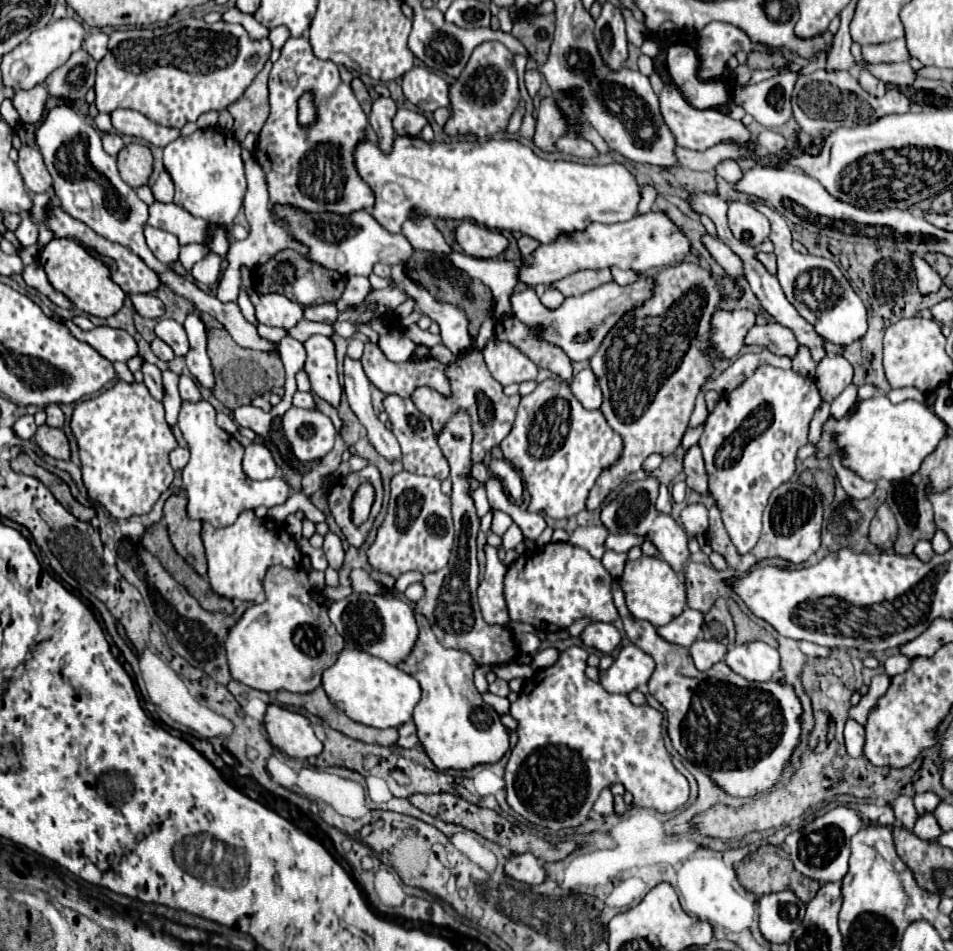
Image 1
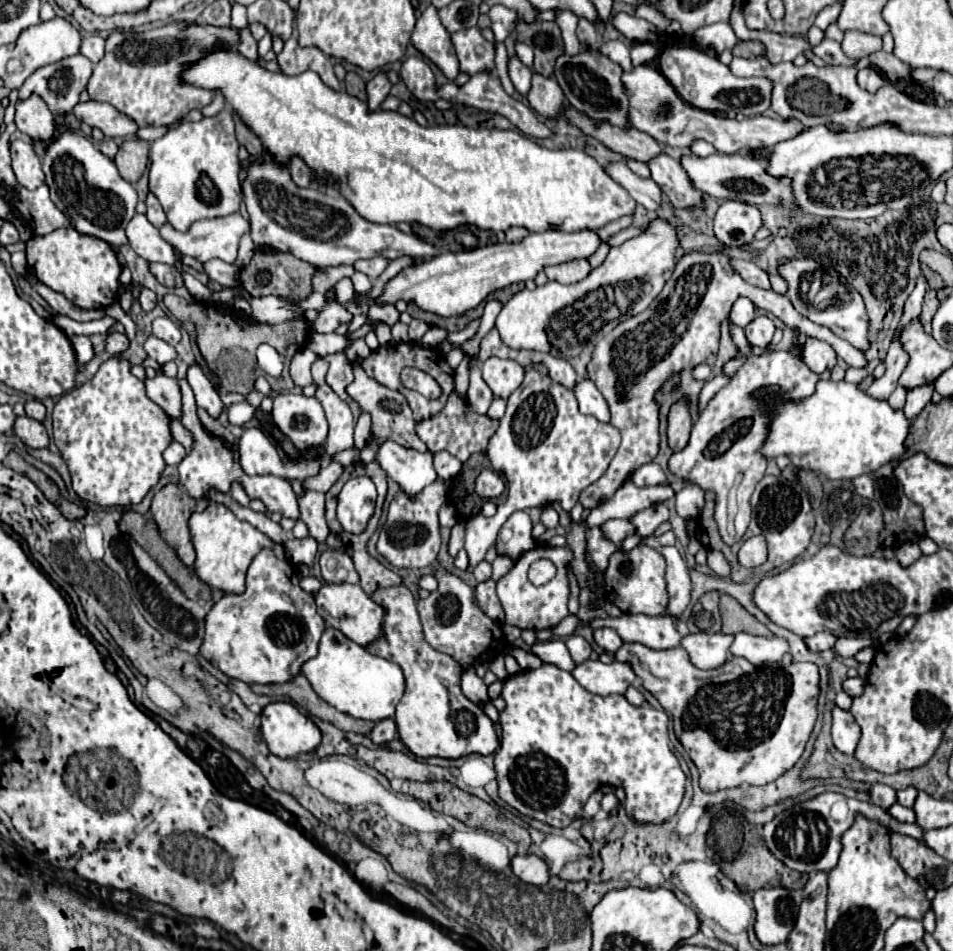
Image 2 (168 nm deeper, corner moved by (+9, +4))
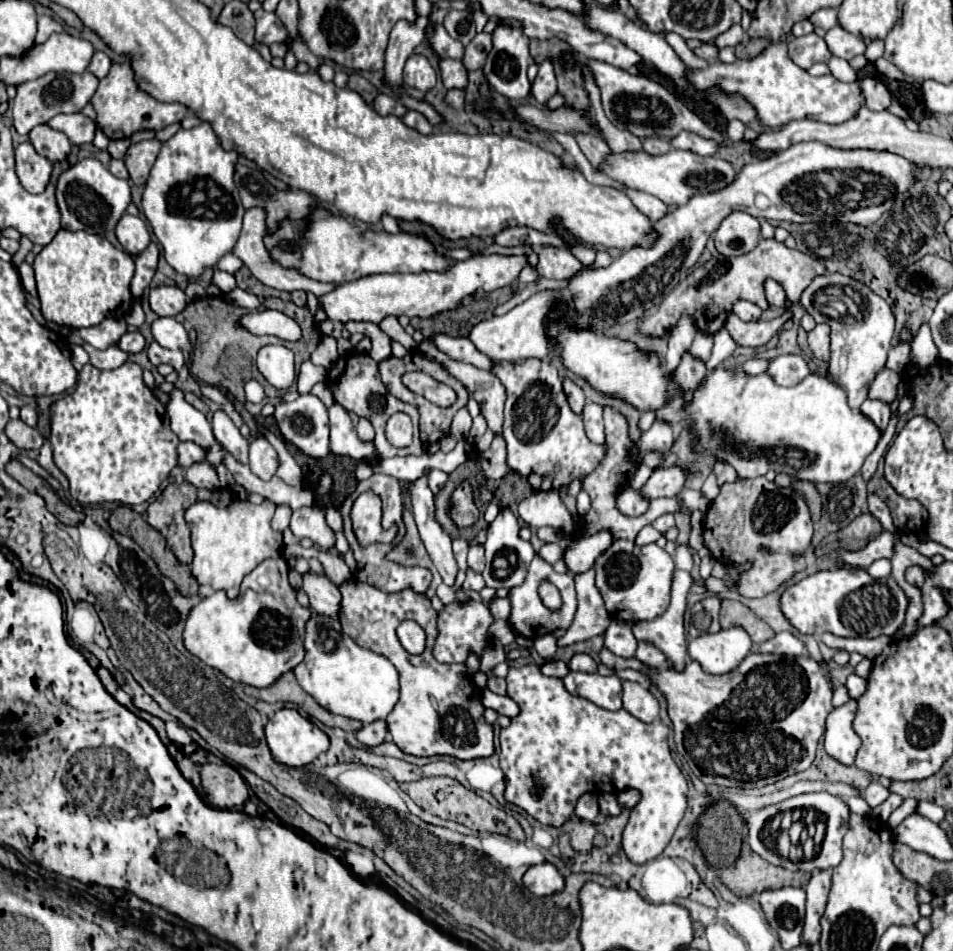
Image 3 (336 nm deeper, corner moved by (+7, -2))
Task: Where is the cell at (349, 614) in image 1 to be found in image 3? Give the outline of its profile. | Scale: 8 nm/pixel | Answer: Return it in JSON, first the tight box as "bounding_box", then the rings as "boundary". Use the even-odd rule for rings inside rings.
{"bounding_box":[301,571,341,619],"boundary":[[[313,571],[305,573],[301,589],[309,595],[311,607],[319,615],[329,615],[329,617],[337,619],[337,609],[339,609],[339,603],[341,603],[341,595],[337,593],[337,585],[331,583],[327,575],[313,573]]]}

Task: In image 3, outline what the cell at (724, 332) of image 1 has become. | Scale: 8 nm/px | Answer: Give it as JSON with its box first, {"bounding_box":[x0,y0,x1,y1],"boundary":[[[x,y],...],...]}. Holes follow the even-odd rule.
{"bounding_box":[733,301,761,321],"boundary":[[[737,301],[733,305],[733,313],[743,321],[757,321],[761,317],[761,309],[751,301]]]}

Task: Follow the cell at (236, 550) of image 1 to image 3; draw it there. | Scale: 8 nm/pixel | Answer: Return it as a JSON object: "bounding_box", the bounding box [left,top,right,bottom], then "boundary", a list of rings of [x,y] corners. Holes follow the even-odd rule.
{"bounding_box":[185,499,281,597],"boundary":[[[235,499],[229,507],[215,507],[207,501],[193,503],[185,511],[195,551],[195,557],[191,561],[193,577],[201,585],[211,585],[215,591],[223,589],[227,597],[237,597],[239,585],[247,573],[251,573],[261,561],[269,557],[281,557],[281,533],[271,529],[275,507],[277,505],[273,505],[269,499],[265,499],[261,505],[251,505],[247,501]]]}

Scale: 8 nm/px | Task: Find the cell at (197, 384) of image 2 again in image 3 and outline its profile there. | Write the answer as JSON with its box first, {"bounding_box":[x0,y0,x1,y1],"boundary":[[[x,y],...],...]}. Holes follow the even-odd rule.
{"bounding_box":[213,411,249,463],"boundary":[[[215,411],[213,415],[213,433],[215,439],[221,441],[221,445],[239,461],[239,463],[247,463],[249,461],[249,443],[241,437],[239,429],[233,425],[233,421],[227,417],[227,413],[223,411]]]}

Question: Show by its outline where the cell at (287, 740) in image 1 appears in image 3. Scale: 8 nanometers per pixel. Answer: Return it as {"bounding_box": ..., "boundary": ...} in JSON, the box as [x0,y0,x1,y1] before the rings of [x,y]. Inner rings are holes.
{"bounding_box":[265,709,329,767],"boundary":[[[297,709],[277,711],[265,725],[265,735],[267,735],[267,743],[275,761],[281,761],[293,767],[305,767],[313,759],[317,759],[319,753],[325,753],[329,749],[329,737],[313,721],[305,719]]]}

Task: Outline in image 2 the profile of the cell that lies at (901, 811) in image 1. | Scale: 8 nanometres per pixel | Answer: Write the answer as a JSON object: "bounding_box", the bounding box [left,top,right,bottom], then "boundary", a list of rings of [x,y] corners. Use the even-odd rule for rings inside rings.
{"bounding_box":[869,783,897,809],"boundary":[[[875,783],[869,791],[871,795],[871,803],[873,805],[879,805],[879,807],[885,807],[889,809],[895,801],[897,801],[897,793],[893,787],[887,787],[887,785],[881,785],[881,783]]]}

